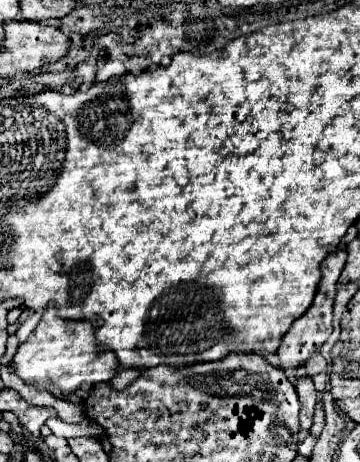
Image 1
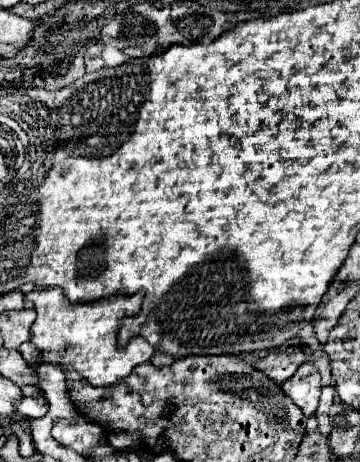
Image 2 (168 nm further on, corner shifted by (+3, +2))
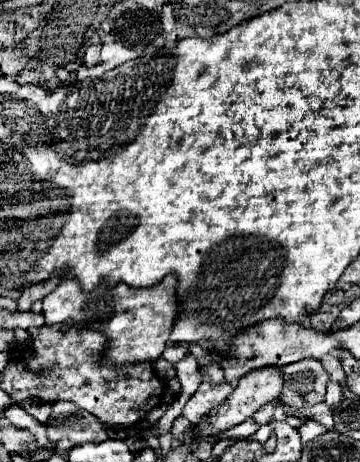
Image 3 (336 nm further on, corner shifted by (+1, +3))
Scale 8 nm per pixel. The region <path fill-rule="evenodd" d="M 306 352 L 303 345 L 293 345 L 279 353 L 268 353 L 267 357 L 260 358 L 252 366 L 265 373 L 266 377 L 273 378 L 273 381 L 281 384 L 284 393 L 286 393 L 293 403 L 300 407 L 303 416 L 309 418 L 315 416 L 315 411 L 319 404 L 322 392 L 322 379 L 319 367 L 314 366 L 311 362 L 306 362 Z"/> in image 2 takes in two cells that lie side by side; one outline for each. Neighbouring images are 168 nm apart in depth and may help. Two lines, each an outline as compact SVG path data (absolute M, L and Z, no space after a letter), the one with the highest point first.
M293 345L279 353L268 353L267 357L260 358L252 366L265 373L266 377L273 378L273 381L282 384L295 374L300 365L306 363L306 352L303 345Z
M311 362L303 363L290 379L281 384L281 388L300 407L305 418L315 416L322 392L319 367Z

